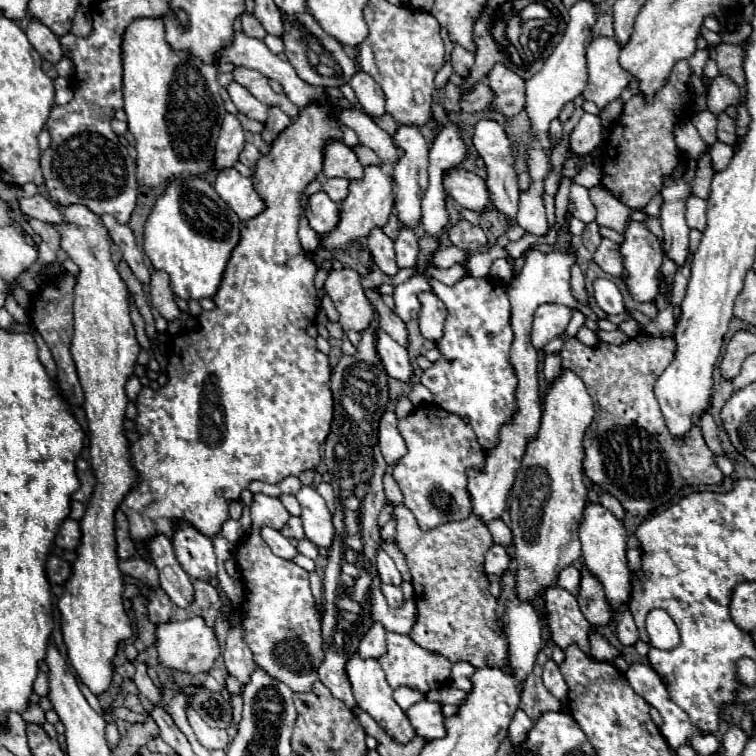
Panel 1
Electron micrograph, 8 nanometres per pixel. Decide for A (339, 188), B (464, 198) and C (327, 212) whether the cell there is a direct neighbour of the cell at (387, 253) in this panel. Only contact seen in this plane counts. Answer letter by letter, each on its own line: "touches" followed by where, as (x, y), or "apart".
A: apart
B: apart
C: apart

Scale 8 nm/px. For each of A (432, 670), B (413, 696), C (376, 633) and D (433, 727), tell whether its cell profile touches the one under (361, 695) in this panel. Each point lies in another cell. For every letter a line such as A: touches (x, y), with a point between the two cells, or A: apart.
A: touches (385, 675)
B: touches (396, 702)
C: touches (366, 658)
D: touches (410, 722)

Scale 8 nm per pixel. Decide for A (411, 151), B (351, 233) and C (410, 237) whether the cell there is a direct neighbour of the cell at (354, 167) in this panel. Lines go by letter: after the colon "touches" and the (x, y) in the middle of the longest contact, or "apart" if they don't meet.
A: apart
B: touches (361, 177)
C: apart

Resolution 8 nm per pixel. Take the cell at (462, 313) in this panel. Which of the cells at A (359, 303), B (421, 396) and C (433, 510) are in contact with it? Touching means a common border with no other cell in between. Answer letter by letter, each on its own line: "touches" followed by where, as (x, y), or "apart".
A: apart
B: touches (429, 390)
C: touches (464, 421)

